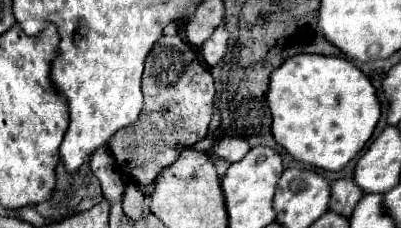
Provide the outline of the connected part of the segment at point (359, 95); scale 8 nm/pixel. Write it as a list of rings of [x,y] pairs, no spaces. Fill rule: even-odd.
[[[302,53],[284,61],[270,77],[268,105],[274,117],[272,135],[276,143],[280,143],[292,159],[326,171],[344,169],[348,161],[362,151],[380,119],[380,101],[372,81],[348,59],[336,55]]]

